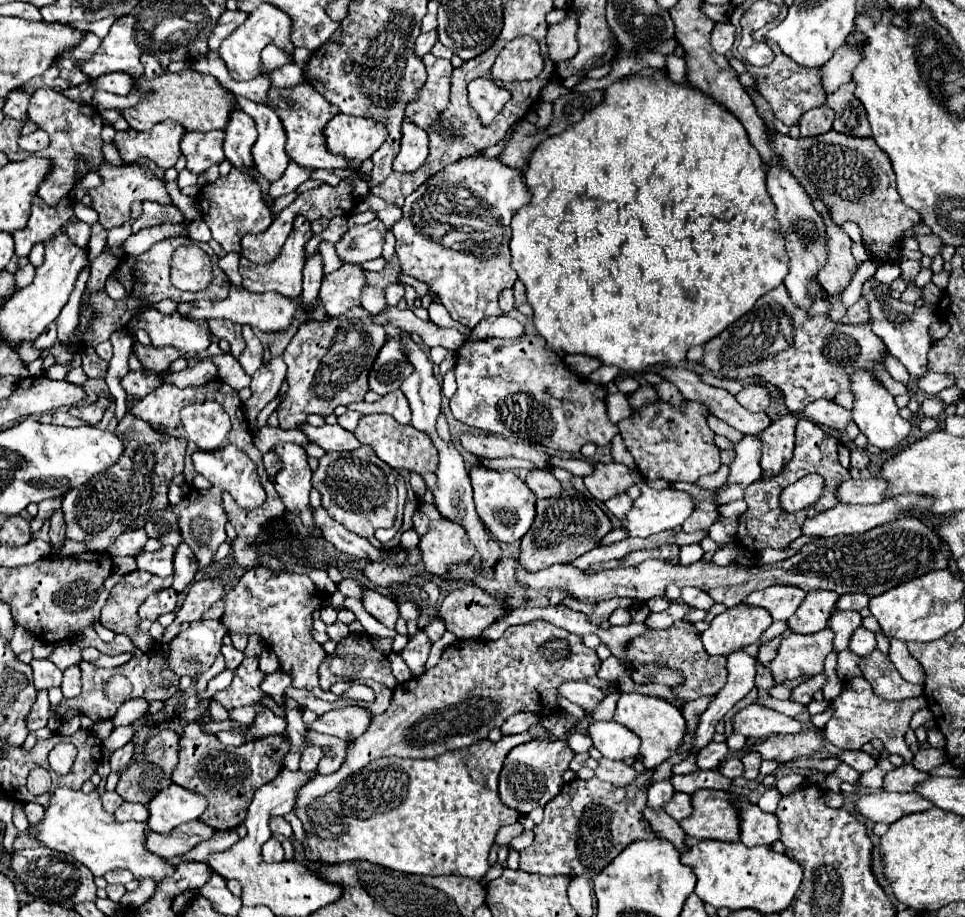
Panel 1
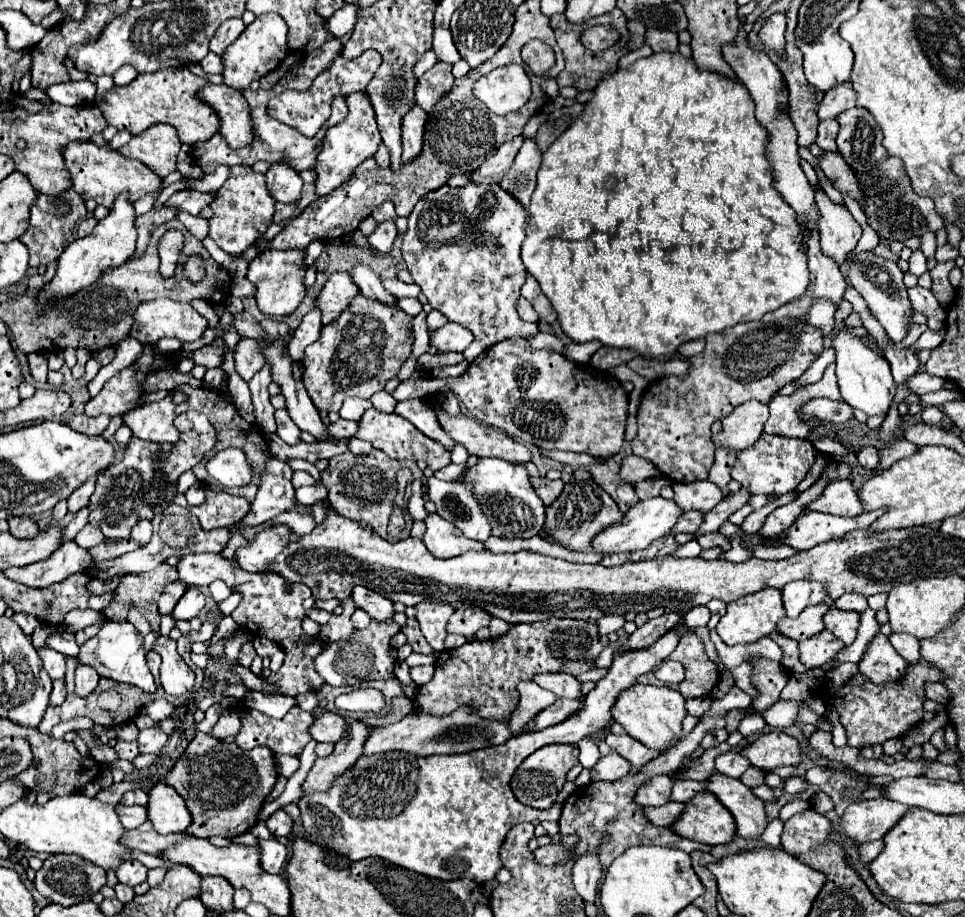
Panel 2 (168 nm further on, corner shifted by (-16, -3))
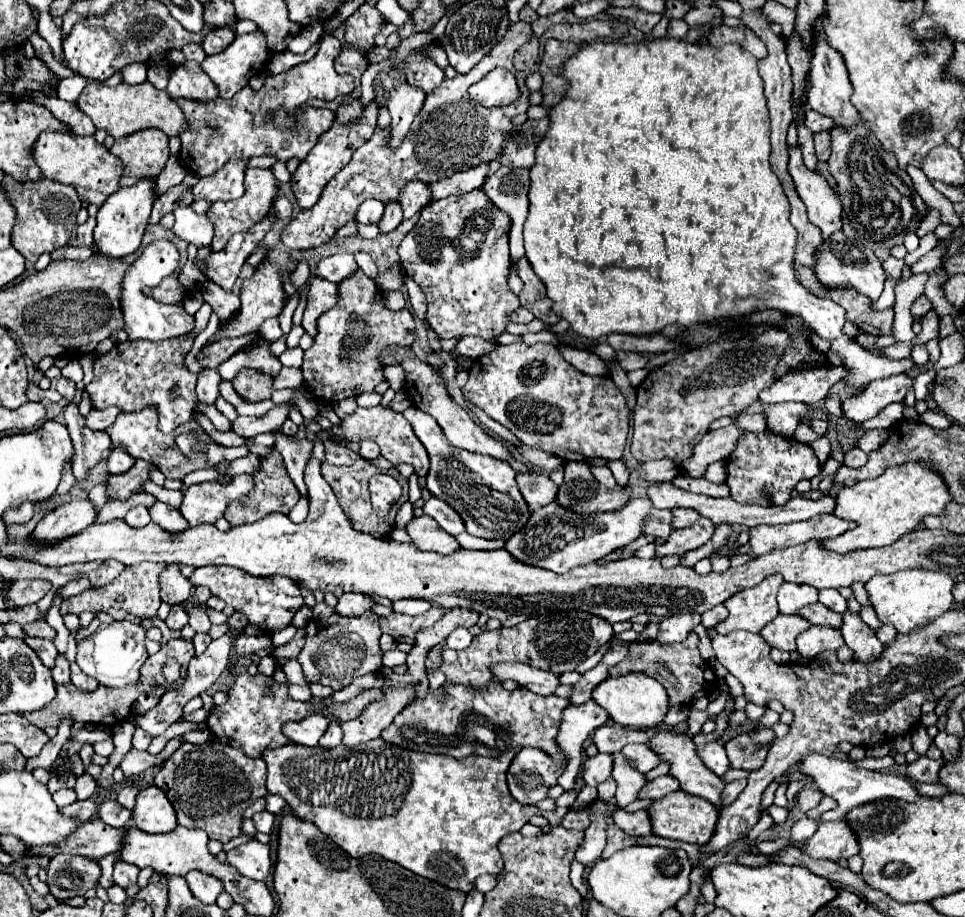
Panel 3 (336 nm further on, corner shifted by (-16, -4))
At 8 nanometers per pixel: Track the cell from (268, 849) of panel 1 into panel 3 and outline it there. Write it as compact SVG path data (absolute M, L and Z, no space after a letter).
M256 839L228 851L228 861L238 869L240 875L248 879L266 879L272 867L270 847Z

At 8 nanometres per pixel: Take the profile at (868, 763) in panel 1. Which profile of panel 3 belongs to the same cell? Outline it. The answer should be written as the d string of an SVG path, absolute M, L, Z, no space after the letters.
M920 757L918 761L908 765L906 775L920 781L920 783L938 783L938 771L940 771L942 765L944 765L942 759L932 761L928 757Z

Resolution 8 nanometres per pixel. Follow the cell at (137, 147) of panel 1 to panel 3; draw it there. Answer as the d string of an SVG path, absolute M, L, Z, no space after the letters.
M158 129L136 131L124 139L116 139L110 153L120 157L124 175L140 179L156 177L170 157L168 135L160 133Z

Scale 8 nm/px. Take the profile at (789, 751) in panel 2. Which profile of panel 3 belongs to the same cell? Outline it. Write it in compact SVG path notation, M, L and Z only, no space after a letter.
M740 733L732 739L728 739L724 749L726 749L728 759L730 759L730 769L754 771L754 769L760 769L760 765L764 765L764 759L766 759L770 745L764 745L764 747L752 745L748 733Z

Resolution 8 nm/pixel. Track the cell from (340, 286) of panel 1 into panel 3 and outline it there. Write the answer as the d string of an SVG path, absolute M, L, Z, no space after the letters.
M312 279L310 283L310 293L308 293L308 307L302 317L302 327L304 331L314 337L316 335L316 319L332 309L338 301L338 285L324 281L324 279Z

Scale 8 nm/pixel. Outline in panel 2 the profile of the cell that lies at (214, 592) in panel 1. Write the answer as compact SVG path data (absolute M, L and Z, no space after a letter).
M162 636L154 642L152 650L156 650L162 656L160 680L164 692L174 696L182 696L190 692L194 686L194 672L176 652L176 640L166 640L166 636Z

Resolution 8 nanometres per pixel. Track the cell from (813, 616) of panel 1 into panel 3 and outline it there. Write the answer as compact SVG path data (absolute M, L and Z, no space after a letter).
M778 615L774 621L764 625L760 635L770 647L792 653L796 649L796 637L808 627L810 623L798 615Z

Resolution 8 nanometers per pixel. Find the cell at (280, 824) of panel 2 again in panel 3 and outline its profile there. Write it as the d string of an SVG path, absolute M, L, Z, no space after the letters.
M268 811L256 813L256 815L252 817L252 821L254 821L254 825L256 825L256 831L260 831L260 833L270 833L272 827L274 827L274 815L268 813Z

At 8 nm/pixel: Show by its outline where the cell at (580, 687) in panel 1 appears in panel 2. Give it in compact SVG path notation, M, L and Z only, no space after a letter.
M542 674L542 676L534 678L534 682L538 682L542 688L554 692L556 696L582 700L582 682L570 674Z

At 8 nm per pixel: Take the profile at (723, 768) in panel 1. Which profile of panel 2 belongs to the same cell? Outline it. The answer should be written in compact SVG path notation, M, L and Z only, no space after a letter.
M738 750L726 752L716 758L716 770L724 776L730 776L730 778L740 778L748 766L750 766L748 760Z

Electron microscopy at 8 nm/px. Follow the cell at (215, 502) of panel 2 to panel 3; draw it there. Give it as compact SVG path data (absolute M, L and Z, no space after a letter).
M246 473L236 475L228 485L198 483L198 485L184 487L180 513L190 527L196 527L202 523L216 523L216 519L224 515L224 509L228 507L228 503L250 493L252 487L254 487L254 481Z

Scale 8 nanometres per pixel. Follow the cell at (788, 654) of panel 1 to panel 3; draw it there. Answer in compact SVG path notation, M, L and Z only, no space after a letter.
M810 627L808 631L800 633L800 637L796 639L798 645L798 653L812 659L814 655L818 655L824 649L838 649L844 645L844 639L840 635L838 629L832 627Z

